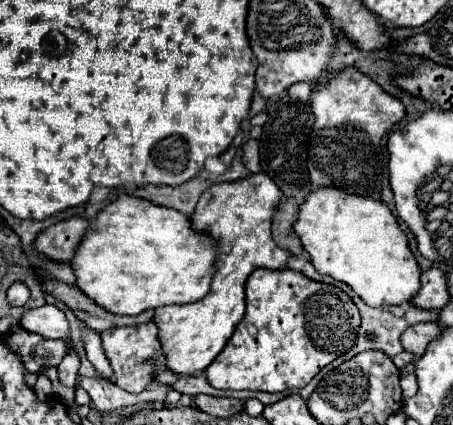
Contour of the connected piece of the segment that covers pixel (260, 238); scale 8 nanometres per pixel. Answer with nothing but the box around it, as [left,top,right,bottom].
[152,173,292,375]

